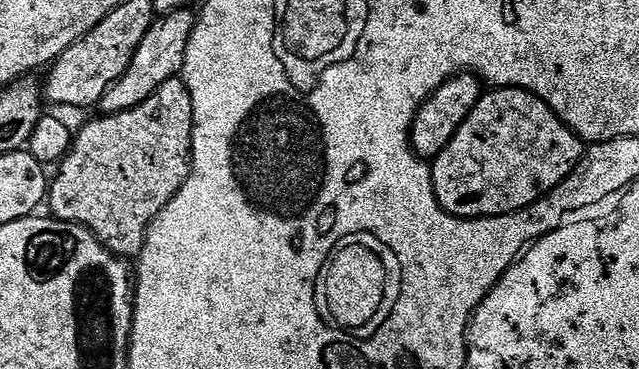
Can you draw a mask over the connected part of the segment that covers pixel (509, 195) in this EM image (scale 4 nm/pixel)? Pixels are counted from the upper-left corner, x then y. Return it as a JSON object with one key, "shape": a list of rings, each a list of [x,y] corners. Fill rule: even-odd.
{"shape":[[[496,87],[488,92],[488,95],[487,92],[480,94],[478,105],[457,129],[449,145],[445,145],[443,152],[430,164],[437,201],[458,219],[508,215],[533,205],[566,181],[585,154],[583,140],[560,121],[541,97],[520,87]]]}

